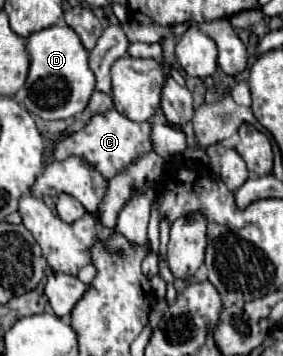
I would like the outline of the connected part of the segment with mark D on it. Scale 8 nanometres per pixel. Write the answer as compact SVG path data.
M64 23L46 27L32 33L26 39L26 51L30 57L26 77L24 105L30 113L42 119L72 119L84 111L94 91L94 73L88 69L88 53L82 47L78 35Z

